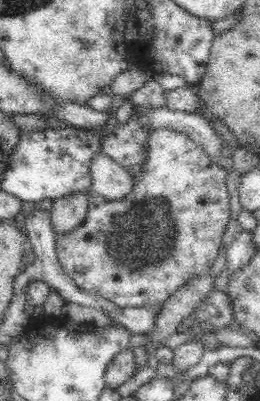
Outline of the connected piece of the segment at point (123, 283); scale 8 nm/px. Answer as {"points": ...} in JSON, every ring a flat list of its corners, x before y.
{"points":[[158,129,151,131,146,151,147,157,145,158,145,165,142,167,140,174,133,176,132,190,130,193,128,193,124,199,118,199,118,201,112,201,96,193,90,193,88,195,89,204,84,221,82,221,79,227,76,227,76,229,67,235,56,237,56,251,57,258,60,260,64,271,80,289,96,294,100,296,100,298,104,298,122,309,146,309,158,314,163,306,163,302,166,302,166,299,174,294,180,286,183,286,184,283,194,276,208,274,210,267,212,267,218,255,218,249,221,247,225,229,228,221,230,221,231,211,229,199,232,195,230,195,227,190,227,171,220,165,217,165,217,163,205,153,204,148,200,147,198,143,195,143,182,131,177,131,176,129]]}

